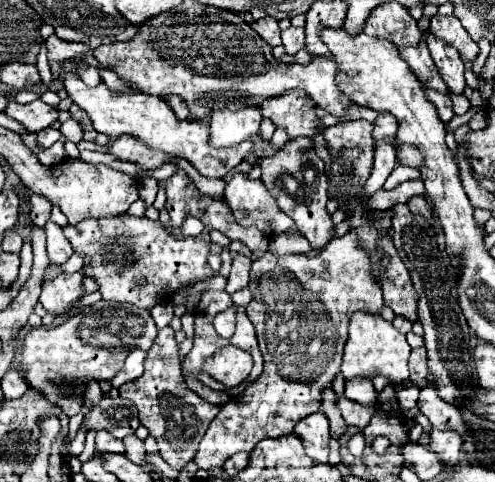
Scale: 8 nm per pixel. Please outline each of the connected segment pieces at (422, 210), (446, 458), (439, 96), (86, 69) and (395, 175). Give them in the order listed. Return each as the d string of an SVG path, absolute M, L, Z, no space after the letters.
M411 197L407 205L411 207L411 211L413 211L413 213L417 213L417 215L423 215L427 221L431 221L431 207L427 205L425 197Z
M447 429L447 431L431 431L431 451L435 451L439 455L439 459L445 465L457 465L459 457L461 457L461 443L463 439L459 437L459 433Z
M425 87L425 95L437 107L437 113L439 113L439 117L443 121L449 121L455 115L453 109L451 109L451 93L449 91L447 93L441 93L441 91L435 91L435 89Z
M73 59L73 63L77 64L80 77L86 85L94 87L101 83L102 79L97 68L77 62L77 59Z
M399 165L392 171L392 173L387 178L386 182L383 185L383 189L387 191L392 190L403 182L418 178L420 178L419 170Z

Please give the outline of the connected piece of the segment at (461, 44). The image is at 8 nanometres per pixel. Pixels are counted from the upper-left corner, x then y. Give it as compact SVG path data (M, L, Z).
M435 15L435 17L431 17L431 27L429 27L429 31L431 31L435 37L443 39L447 45L455 47L455 49L459 51L459 55L463 57L463 61L473 63L473 61L477 59L477 55L479 55L479 45L467 35L467 31L463 29L461 21L459 21L455 15L447 15L447 17Z

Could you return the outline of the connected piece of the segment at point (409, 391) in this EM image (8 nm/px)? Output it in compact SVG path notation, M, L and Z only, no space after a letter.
M415 385L403 387L403 389L399 391L399 395L397 395L397 399L399 399L403 411L413 409L413 407L417 405L417 397L419 397L419 387L415 387Z

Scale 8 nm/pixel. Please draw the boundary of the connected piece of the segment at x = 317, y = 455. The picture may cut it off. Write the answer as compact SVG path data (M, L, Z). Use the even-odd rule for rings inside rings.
M311 413L307 417L303 417L303 421L299 421L299 425L295 425L293 431L305 447L305 453L319 461L319 463L327 463L327 455L329 455L329 425L327 425L327 417L323 417L323 413Z

